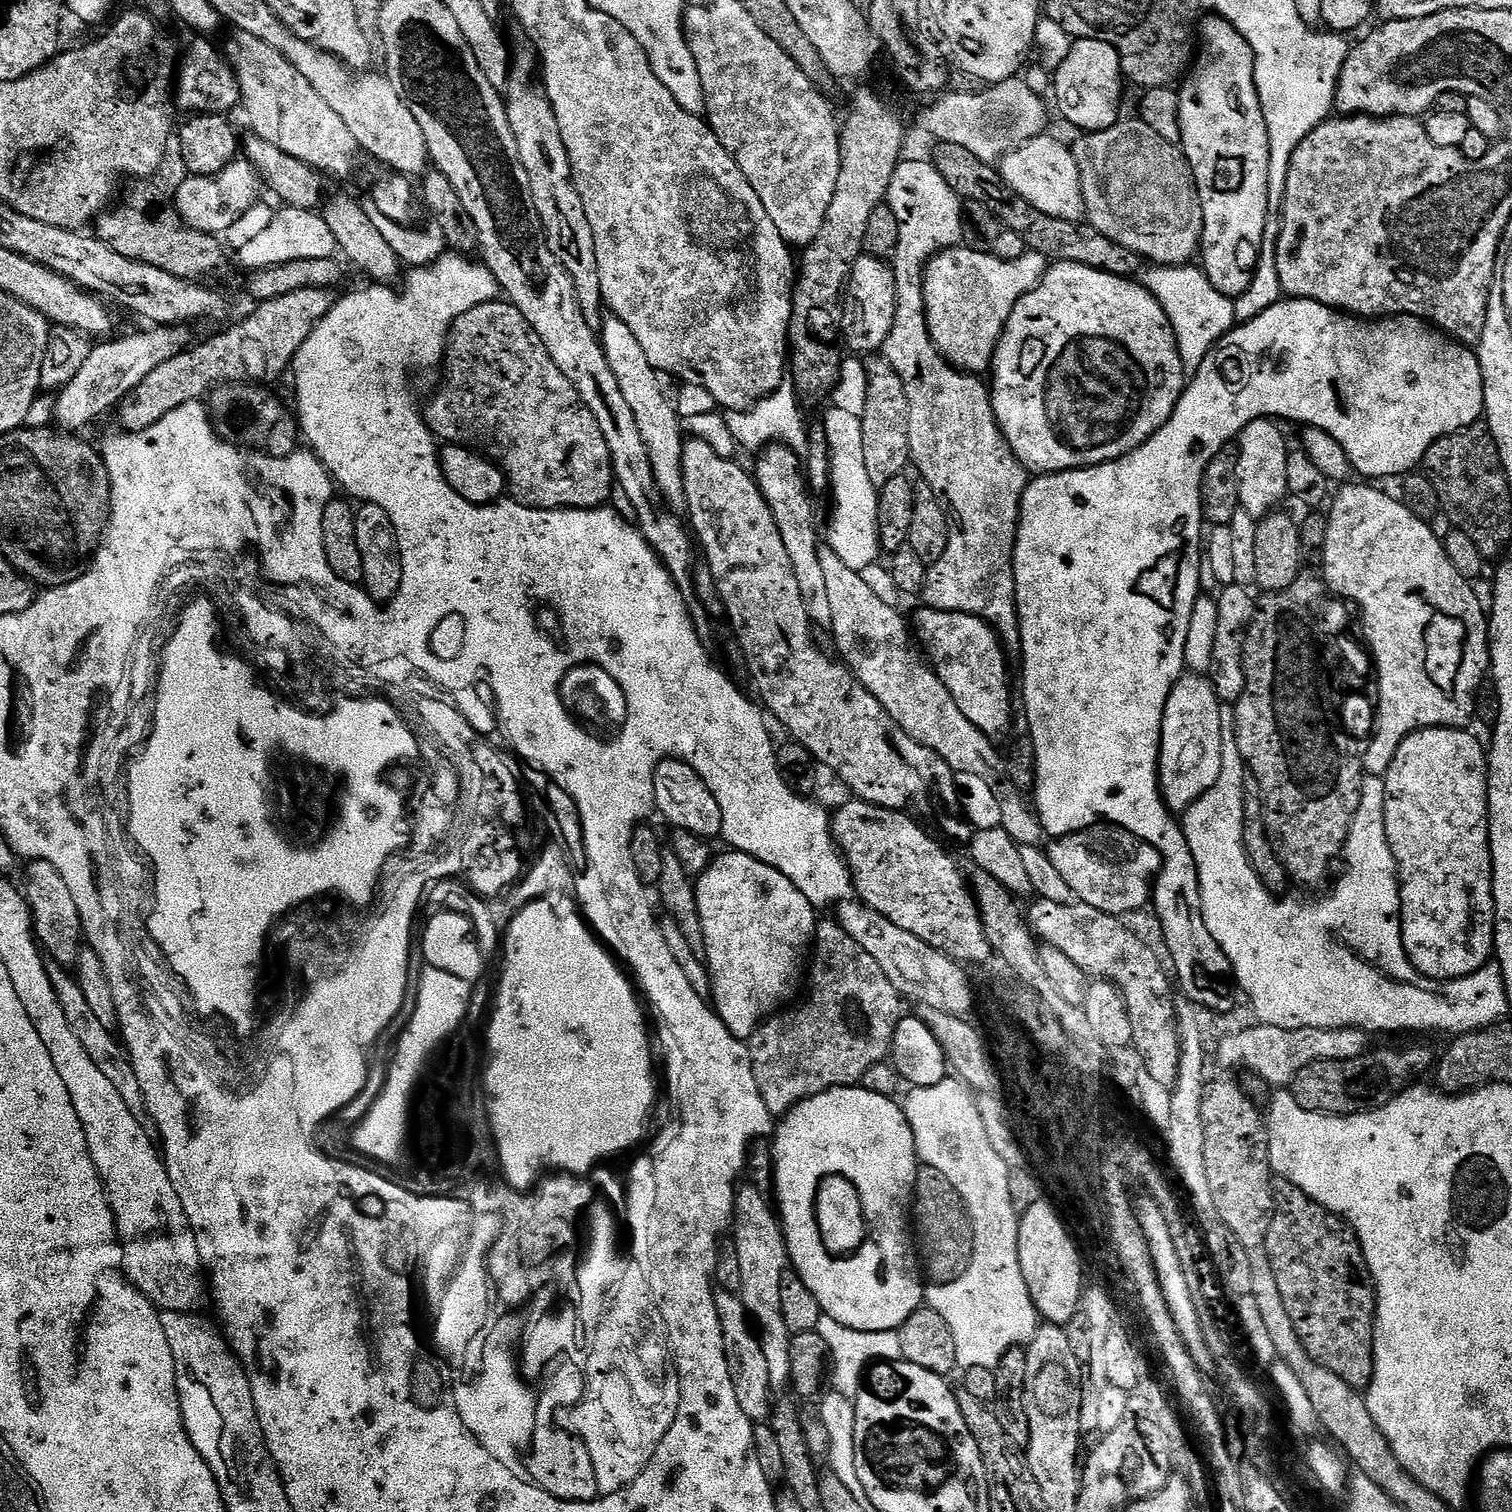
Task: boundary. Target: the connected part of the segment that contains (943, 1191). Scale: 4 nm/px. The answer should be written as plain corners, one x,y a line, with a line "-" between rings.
927,1166
916,1169
916,1191
914,1193
914,1236
918,1241
918,1256
922,1261
923,1271
933,1285
949,1284
954,1282
970,1266
974,1254
974,1230
968,1217
966,1206
954,1190
954,1185
942,1170
934,1170

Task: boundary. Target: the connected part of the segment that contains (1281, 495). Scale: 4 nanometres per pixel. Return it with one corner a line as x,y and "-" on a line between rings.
1253,418
1238,437
1240,457
1236,467
1236,477
1240,507
1245,513
1248,511
1250,515
1256,516
1255,518
1263,518
1269,512
1277,511
1283,505
1280,503
1288,496
1286,462
1290,445
1284,441
1279,426
1281,427
1272,418

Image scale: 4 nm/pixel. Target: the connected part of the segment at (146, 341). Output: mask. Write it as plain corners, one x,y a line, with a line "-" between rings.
153,325
146,329
150,330
118,338
112,342
104,340
92,348
90,356
82,365
82,370
57,395
59,397
56,404
56,418
59,422
57,425
63,431
73,434
83,431
82,428
110,408
115,409
146,376
166,360
175,358
190,348
196,338
187,325

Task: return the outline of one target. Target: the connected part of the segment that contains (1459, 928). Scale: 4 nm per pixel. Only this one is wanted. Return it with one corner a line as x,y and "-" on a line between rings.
1422,728
1418,732
1412,732
1403,742
1402,746
1398,746
1398,750
1394,754
1394,758
1390,762
1390,770
1384,777
1386,786
1386,838
1390,842
1390,850
1396,859
1396,872
1400,875
1400,937
1404,943
1406,954
1410,958
1410,962
1419,972
1428,977
1429,980
1439,980
1447,982
1449,980
1463,981
1464,976
1472,976
1476,971
1483,969
1487,965
1488,960
1494,956
1496,947
1496,890
1494,887
1494,861
1492,859
1492,851
1490,850
1490,842
1488,841
1488,758
1486,755
1485,745
1480,745
1480,740
1476,736
1471,736
1471,731
1462,728

